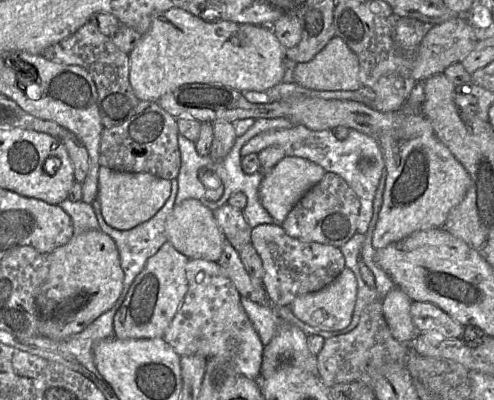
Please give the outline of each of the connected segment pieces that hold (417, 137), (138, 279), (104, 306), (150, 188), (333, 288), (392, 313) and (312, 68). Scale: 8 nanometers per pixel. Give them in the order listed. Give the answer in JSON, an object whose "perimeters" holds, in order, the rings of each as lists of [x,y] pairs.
{"perimeters":[[[[315,97],[281,99],[281,101],[290,104],[290,115],[287,118],[293,124],[303,125],[314,131],[332,131],[336,127],[343,126],[374,138],[380,145],[385,162],[386,180],[383,203],[373,233],[375,250],[398,242],[417,231],[443,228],[450,211],[464,198],[470,187],[467,171],[436,137],[430,121],[422,114],[380,112],[360,102]]],[[[166,241],[158,252],[150,257],[143,270],[135,277],[121,306],[114,316],[114,336],[121,340],[163,338],[175,314],[181,307],[188,290],[186,279],[186,264],[189,258],[178,252]]],[[[100,229],[73,237],[49,254],[49,272],[36,295],[38,334],[64,340],[84,330],[113,307],[123,290],[124,273],[113,239]]],[[[99,167],[97,199],[106,223],[120,231],[130,230],[151,219],[171,195],[171,181],[150,173],[128,173]]],[[[345,267],[325,288],[296,297],[289,307],[296,318],[312,327],[339,331],[351,322],[356,295],[356,278]]],[[[395,286],[381,301],[384,318],[393,337],[403,343],[412,342],[418,334],[410,312],[412,300]]],[[[338,36],[309,62],[295,64],[293,82],[319,91],[356,91],[362,87],[357,55]]]]}

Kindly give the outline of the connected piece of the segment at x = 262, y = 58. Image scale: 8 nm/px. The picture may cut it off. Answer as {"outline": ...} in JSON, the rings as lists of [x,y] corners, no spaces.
{"outline":[[[172,8],[153,16],[149,30],[129,53],[129,80],[141,101],[158,101],[176,88],[192,83],[218,83],[242,93],[266,92],[283,82],[285,50],[269,27],[229,21],[206,22],[190,12]]]}

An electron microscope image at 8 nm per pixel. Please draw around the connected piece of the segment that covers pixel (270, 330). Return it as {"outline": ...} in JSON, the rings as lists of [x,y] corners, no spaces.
{"outline":[[[241,296],[241,304],[263,345],[267,345],[277,332],[281,319],[271,304],[258,304]]]}

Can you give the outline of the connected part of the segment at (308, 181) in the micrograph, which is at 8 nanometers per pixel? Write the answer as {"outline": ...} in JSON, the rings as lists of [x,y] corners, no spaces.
{"outline":[[[299,157],[282,158],[259,186],[263,207],[279,225],[301,198],[318,182],[326,171],[319,165]]]}

